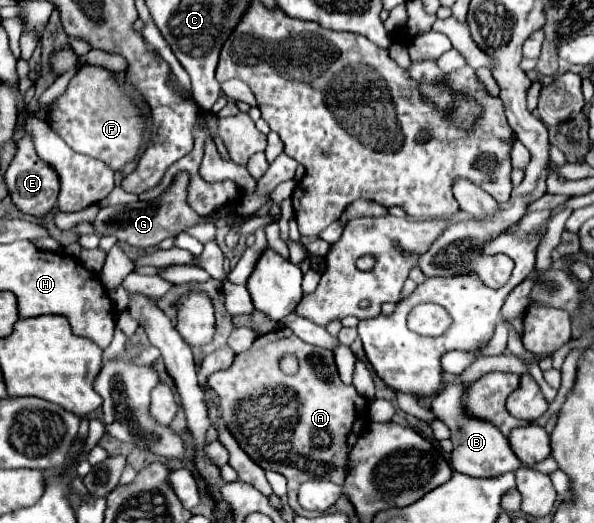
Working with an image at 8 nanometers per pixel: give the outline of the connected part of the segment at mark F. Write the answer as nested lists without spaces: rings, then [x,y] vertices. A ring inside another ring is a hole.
[[[83,66],[51,108],[51,128],[75,152],[103,160],[113,170],[123,168],[143,148],[145,126],[147,118],[143,118],[141,110],[123,96],[111,78],[111,72],[97,66]]]

